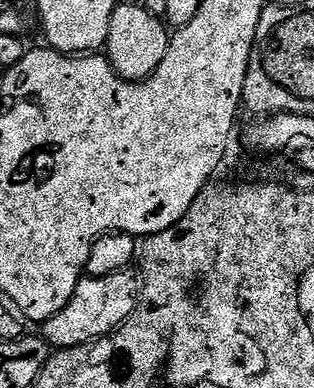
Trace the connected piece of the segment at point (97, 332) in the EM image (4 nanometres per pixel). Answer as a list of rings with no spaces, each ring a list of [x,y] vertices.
[[[126,270],[113,276],[82,278],[67,306],[59,314],[44,321],[43,339],[50,349],[81,348],[85,344],[92,344],[94,340],[108,336],[111,332],[116,332],[137,308],[139,280],[131,273],[132,271]]]

